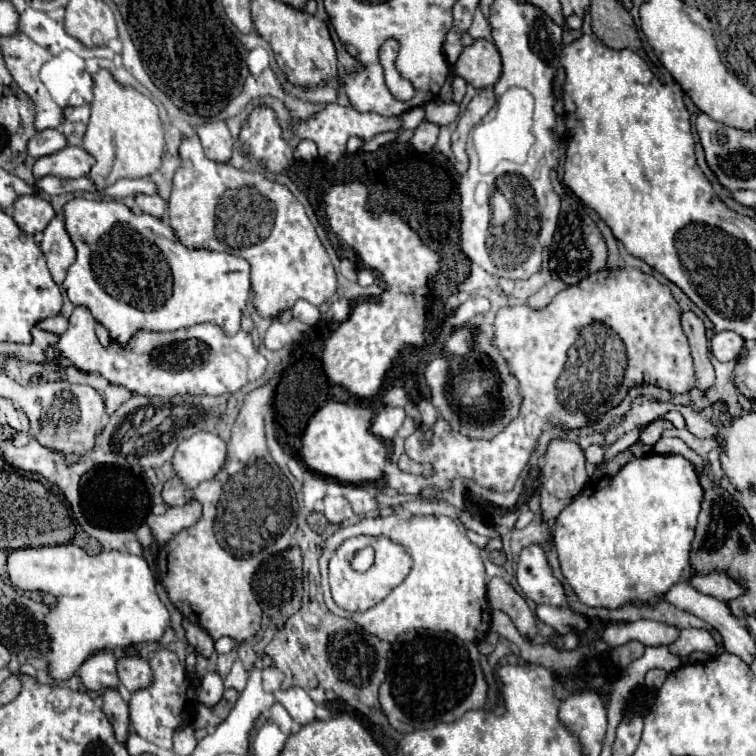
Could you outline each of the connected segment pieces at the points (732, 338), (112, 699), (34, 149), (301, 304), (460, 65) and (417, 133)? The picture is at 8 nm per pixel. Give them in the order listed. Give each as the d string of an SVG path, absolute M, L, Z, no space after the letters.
M718 332L712 338L712 354L720 360L720 362L730 362L736 360L740 350L744 348L744 338L736 332Z
M106 688L102 692L102 710L112 722L116 740L126 742L128 730L130 730L130 720L128 720L128 704L122 700L120 692L116 688Z
M42 130L30 138L28 154L32 158L40 158L40 156L48 156L52 152L58 152L64 146L66 146L66 140L60 130Z
M298 300L298 302L294 304L294 308L292 308L292 316L294 316L296 320L308 324L308 326L314 326L314 324L320 320L320 312L318 312L318 308L316 308L314 304L306 302L306 300Z
M478 38L462 50L458 62L454 64L454 70L474 88L494 86L502 72L500 52L494 42Z
M420 122L420 126L414 130L414 136L410 138L410 144L420 150L420 152L430 152L432 146L436 144L438 140L438 132L440 132L440 126L434 124L434 122Z

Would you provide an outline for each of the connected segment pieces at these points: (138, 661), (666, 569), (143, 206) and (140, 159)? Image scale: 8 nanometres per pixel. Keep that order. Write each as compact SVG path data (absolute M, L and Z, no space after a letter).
M120 656L116 660L116 668L118 668L120 682L130 692L134 692L138 688L144 688L152 682L152 670L150 670L148 662L142 660L140 656Z
M650 454L626 462L618 474L600 478L582 492L558 516L554 542L562 574L578 598L588 606L618 608L626 602L656 602L672 584L692 576L690 546L702 502L702 486L692 462L680 454Z
M136 194L134 200L136 200L138 210L142 210L146 214L152 214L156 218L162 218L164 212L166 212L166 204L164 204L164 200L158 194L152 194L152 196L148 196L148 194Z
M102 68L94 74L94 98L90 102L90 122L82 148L94 156L90 178L104 188L118 178L144 178L160 168L164 154L164 130L158 106L132 86L120 84L110 70Z

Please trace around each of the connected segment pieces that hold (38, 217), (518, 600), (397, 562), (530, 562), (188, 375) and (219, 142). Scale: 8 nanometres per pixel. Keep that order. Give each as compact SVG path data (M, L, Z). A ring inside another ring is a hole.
M36 194L20 196L14 202L12 208L14 208L14 216L12 216L14 222L26 234L42 232L48 226L48 222L56 216L56 212L50 206L50 202L46 202L44 198L36 196Z
M492 578L488 582L488 598L494 610L502 610L512 618L514 626L526 640L532 640L538 634L538 624L528 602L508 582Z
M354 536L344 540L336 554L330 558L328 570L330 570L330 588L332 588L332 598L334 602L348 610L348 612L362 612L372 608L374 604L378 604L396 584L400 584L404 580L404 576L408 576L412 568L412 562L408 560L408 554L404 552L404 548L400 548L400 544L392 544L388 538L384 536ZM364 546L372 546L376 550L376 562L372 564L370 570L366 572L354 572L350 568L350 560L352 554Z
M530 544L522 548L516 566L516 580L528 600L556 608L568 608L564 586L552 574L542 544Z
M84 306L74 308L68 330L58 336L56 344L46 348L46 362L60 368L74 366L82 372L98 374L110 384L124 386L126 390L148 398L228 394L258 380L266 370L266 358L252 346L248 332L238 330L234 336L228 336L218 324L210 322L174 332L138 330L132 334L128 344L110 342L110 346L102 346L94 330L94 316Z
M206 120L196 128L196 134L200 136L204 152L210 160L228 162L232 154L232 136L224 120Z

